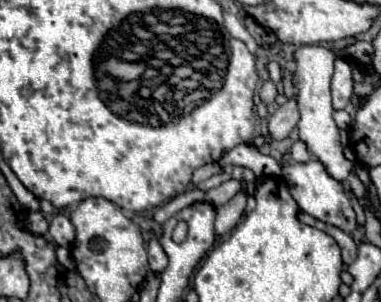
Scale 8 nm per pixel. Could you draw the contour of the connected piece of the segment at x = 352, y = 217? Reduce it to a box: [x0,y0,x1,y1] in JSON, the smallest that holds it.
[282,159,358,233]

